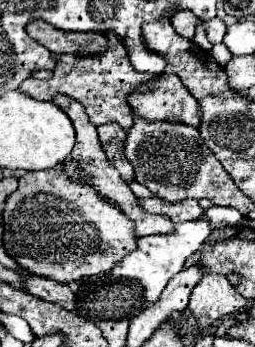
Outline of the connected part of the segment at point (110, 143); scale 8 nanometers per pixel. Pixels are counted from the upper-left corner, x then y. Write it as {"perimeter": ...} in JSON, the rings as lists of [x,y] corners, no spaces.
{"perimeter":[[[106,124],[106,126],[98,126],[98,136],[100,136],[100,144],[106,152],[106,158],[120,172],[122,180],[134,182],[136,176],[134,176],[132,164],[126,160],[126,154],[124,154],[126,132],[118,124]]]}

